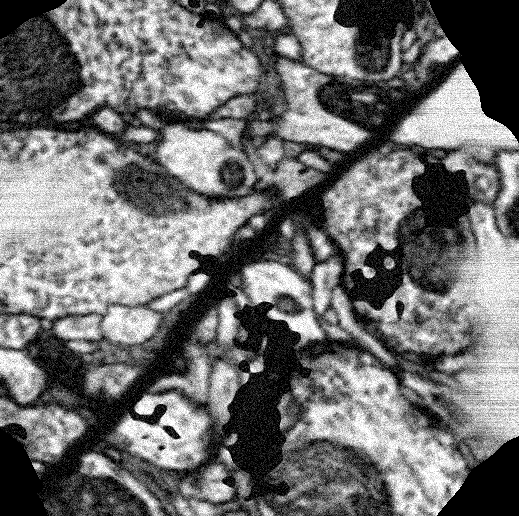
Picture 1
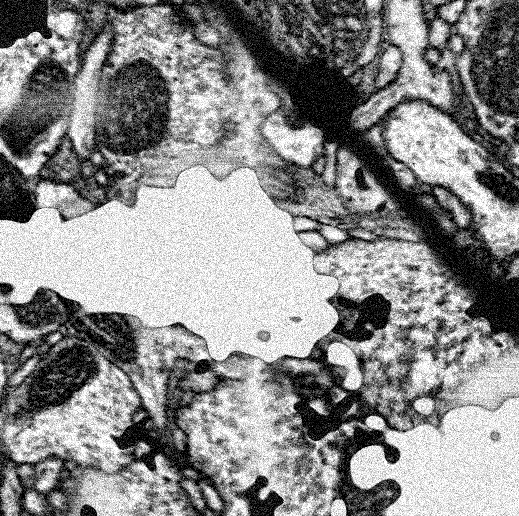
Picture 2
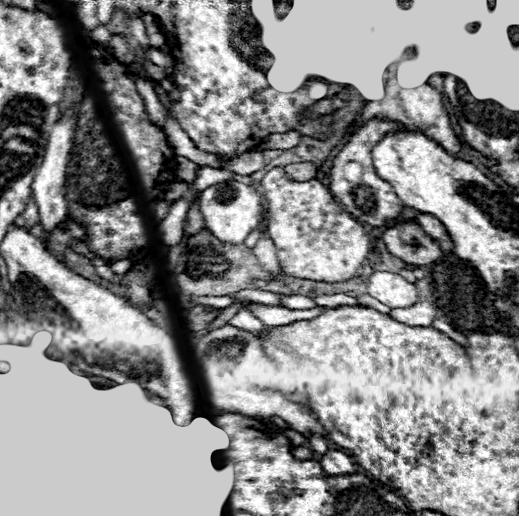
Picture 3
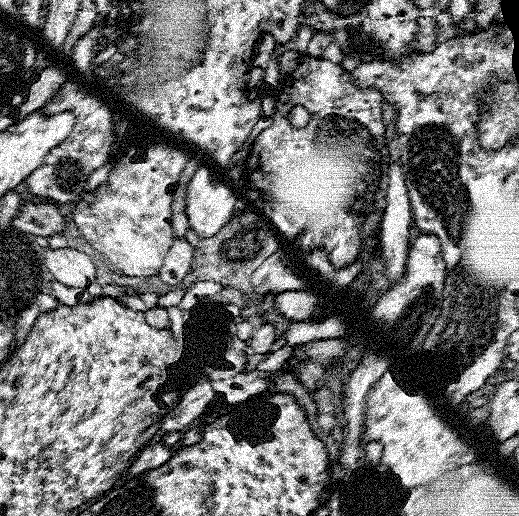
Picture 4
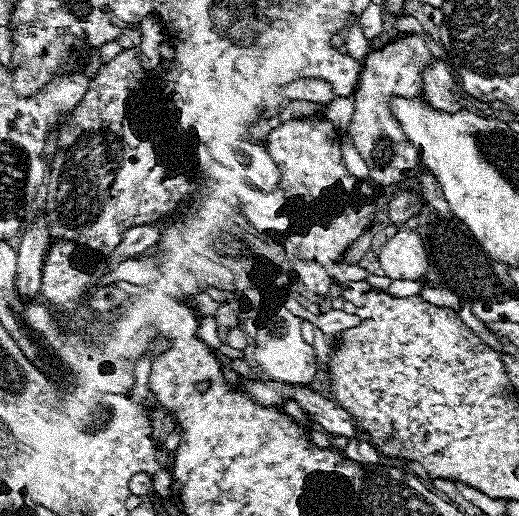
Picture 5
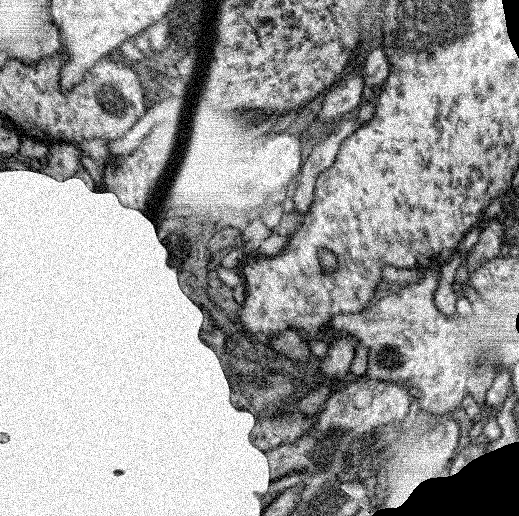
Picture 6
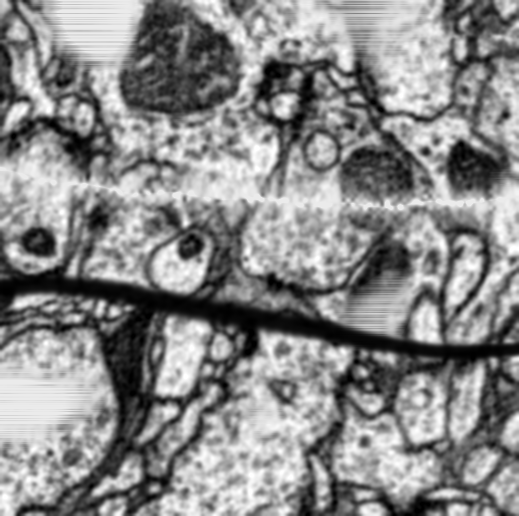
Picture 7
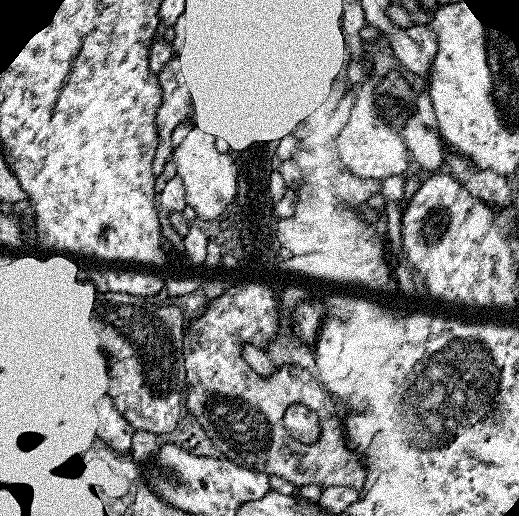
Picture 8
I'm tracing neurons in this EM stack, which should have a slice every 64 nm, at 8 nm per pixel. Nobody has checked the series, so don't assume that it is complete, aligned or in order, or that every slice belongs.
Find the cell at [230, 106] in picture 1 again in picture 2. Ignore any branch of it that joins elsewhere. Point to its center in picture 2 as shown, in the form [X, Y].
[202, 382]

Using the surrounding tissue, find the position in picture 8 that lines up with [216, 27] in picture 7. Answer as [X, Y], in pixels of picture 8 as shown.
[450, 451]

